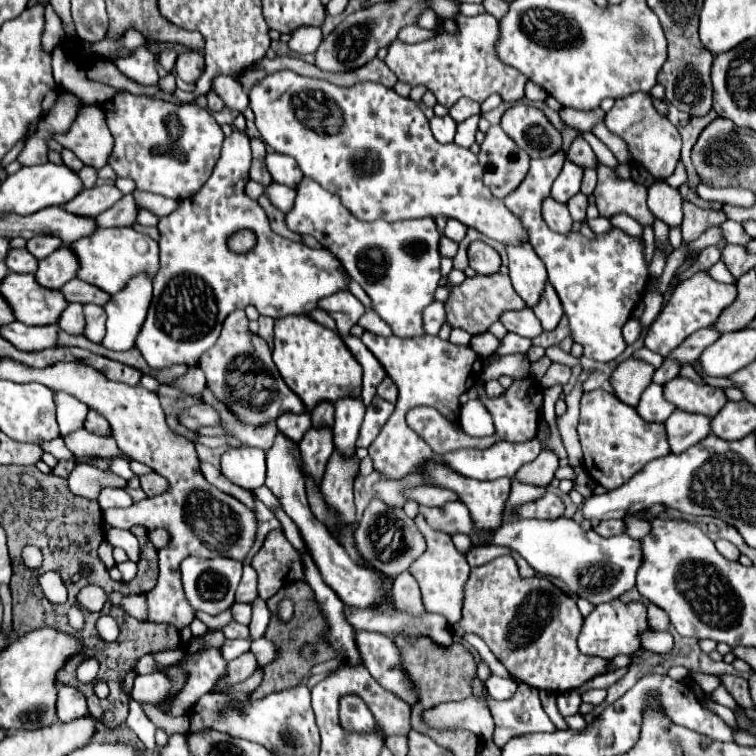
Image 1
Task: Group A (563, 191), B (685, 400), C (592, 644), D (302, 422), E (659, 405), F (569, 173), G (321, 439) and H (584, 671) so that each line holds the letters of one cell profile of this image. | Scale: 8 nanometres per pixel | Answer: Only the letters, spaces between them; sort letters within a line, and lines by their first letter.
A F
B
C
D
E
G
H

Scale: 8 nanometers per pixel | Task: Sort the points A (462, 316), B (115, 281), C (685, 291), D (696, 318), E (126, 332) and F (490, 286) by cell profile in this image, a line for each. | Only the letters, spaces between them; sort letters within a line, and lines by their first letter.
A F
B
C D
E

